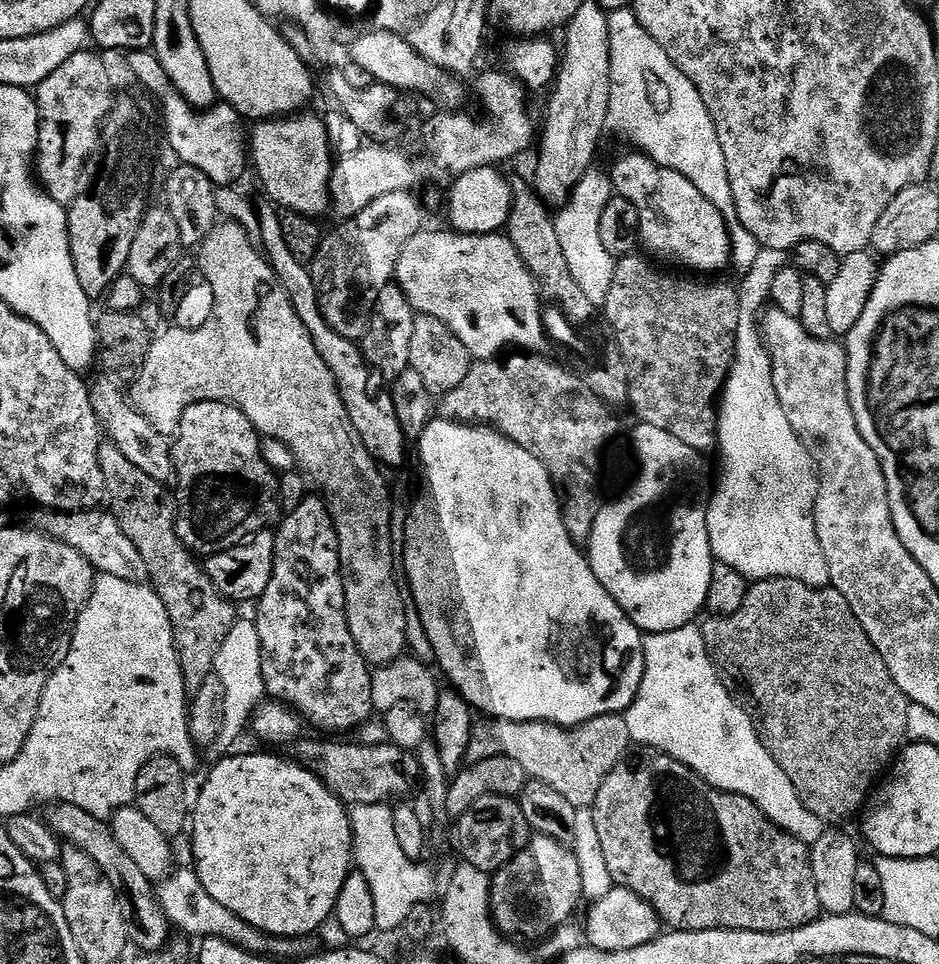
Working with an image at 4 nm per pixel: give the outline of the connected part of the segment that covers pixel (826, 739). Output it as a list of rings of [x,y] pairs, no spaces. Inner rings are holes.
[[[790,578],[758,580],[734,614],[708,618],[702,631],[712,665],[733,689],[740,688],[739,695],[745,696],[754,713],[761,742],[782,766],[786,778],[794,782],[806,810],[825,825],[836,826],[839,820],[863,809],[872,783],[873,788],[877,783],[876,776],[883,777],[905,747],[910,701],[886,670],[882,654],[862,630],[850,602],[831,586],[813,586]]]

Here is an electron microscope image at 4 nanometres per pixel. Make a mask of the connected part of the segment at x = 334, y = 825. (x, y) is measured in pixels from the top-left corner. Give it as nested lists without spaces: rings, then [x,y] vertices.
[[[229,754],[215,761],[212,773],[204,780],[200,788],[200,797],[196,800],[196,809],[192,812],[192,856],[196,859],[194,871],[207,888],[210,896],[224,907],[232,910],[250,926],[281,937],[311,937],[327,920],[333,919],[338,902],[338,894],[346,882],[348,873],[354,868],[352,851],[352,818],[349,809],[340,803],[340,799],[313,774],[291,758],[283,760],[280,756],[236,756]]]

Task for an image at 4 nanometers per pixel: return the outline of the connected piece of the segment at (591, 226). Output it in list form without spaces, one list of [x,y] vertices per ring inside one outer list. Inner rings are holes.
[[[596,171],[584,173],[584,177],[569,192],[567,202],[555,213],[554,219],[562,251],[566,254],[567,265],[570,266],[570,274],[582,286],[583,293],[590,301],[600,306],[603,305],[606,294],[610,294],[610,282],[614,282],[617,259],[602,246],[599,229],[602,212],[614,196],[614,185],[605,173],[603,176]]]

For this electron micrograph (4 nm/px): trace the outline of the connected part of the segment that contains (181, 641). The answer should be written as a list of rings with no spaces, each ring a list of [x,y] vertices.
[[[101,443],[99,448],[99,472],[101,483],[101,497],[108,501],[107,511],[117,520],[120,530],[131,540],[138,549],[138,553],[146,564],[150,576],[149,583],[166,606],[167,616],[170,618],[172,640],[175,642],[175,652],[178,654],[179,666],[183,674],[184,688],[187,693],[194,694],[202,688],[206,678],[213,675],[215,658],[230,630],[238,619],[235,603],[225,599],[213,586],[210,578],[205,574],[203,565],[188,550],[176,534],[175,513],[173,507],[164,502],[163,483],[153,479],[120,452],[119,448],[111,443]]]

